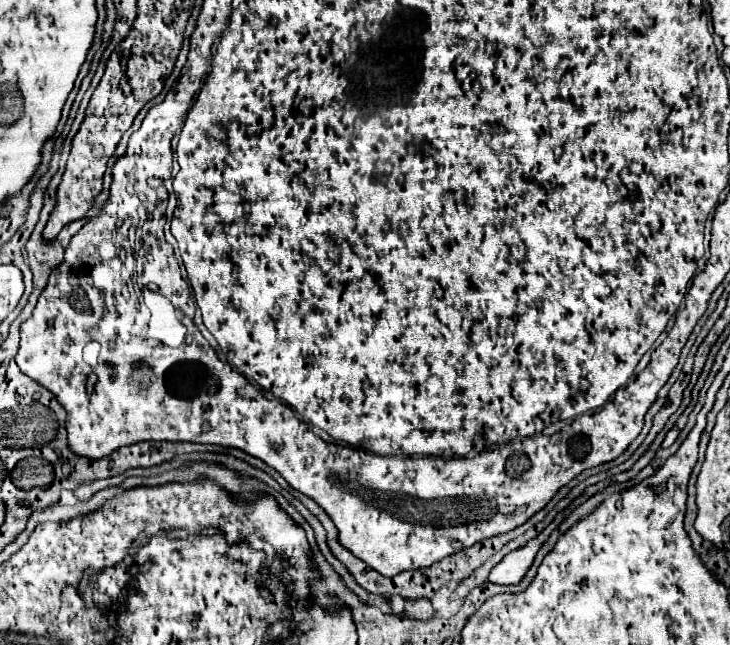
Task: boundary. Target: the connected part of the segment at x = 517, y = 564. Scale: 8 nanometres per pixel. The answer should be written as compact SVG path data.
M539 534L537 538L529 540L523 548L517 548L509 552L489 574L489 582L493 584L519 584L519 580L525 576L527 568L533 564L533 558L539 550L539 546L547 540L547 534Z

